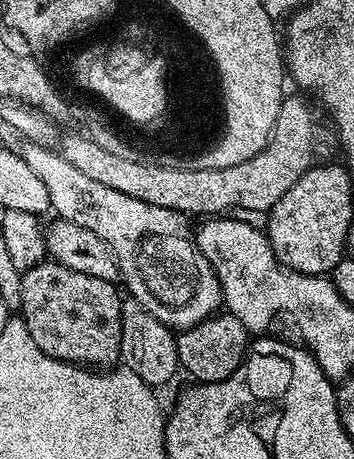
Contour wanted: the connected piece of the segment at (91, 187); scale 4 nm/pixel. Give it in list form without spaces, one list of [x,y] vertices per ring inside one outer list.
[[[30,142],[22,146],[24,147],[21,148],[22,156],[29,162],[29,166],[33,166],[33,170],[49,190],[51,208],[59,211],[56,213],[62,219],[77,222],[77,226],[85,226],[85,230],[93,230],[97,238],[106,242],[107,249],[111,251],[119,267],[122,287],[124,289],[127,287],[131,291],[128,292],[130,299],[141,302],[141,306],[145,306],[145,310],[149,310],[153,318],[157,318],[172,330],[191,328],[220,311],[224,301],[219,275],[207,263],[206,257],[189,232],[187,236],[188,221],[180,213],[146,204],[137,198],[129,198],[129,194],[121,194],[121,190],[113,190],[109,186],[101,186],[101,182],[93,182],[89,174],[81,174],[81,170],[72,166],[66,155],[59,153],[58,156],[54,152],[56,150],[54,147]]]

